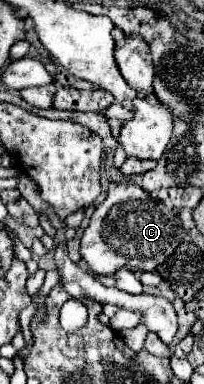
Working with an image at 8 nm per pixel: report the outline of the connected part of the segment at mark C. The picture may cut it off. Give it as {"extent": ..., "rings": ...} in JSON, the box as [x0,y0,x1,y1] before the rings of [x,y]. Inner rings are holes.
{"extent":[80,182,188,276],"rings":[[[110,182],[106,200],[96,206],[90,226],[84,230],[80,254],[94,274],[112,276],[120,268],[128,268],[132,272],[152,272],[176,252],[184,234],[188,232],[182,228],[176,210],[150,198],[150,194],[138,184]],[[138,256],[142,256],[142,260],[138,260]]]}

